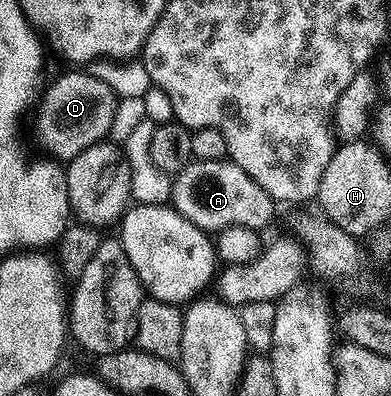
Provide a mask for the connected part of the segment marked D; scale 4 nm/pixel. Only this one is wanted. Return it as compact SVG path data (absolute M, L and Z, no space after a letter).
M81 71L65 73L62 77L55 78L47 89L48 85L40 94L35 114L37 113L37 133L45 144L44 152L50 158L68 163L75 155L87 151L87 147L108 138L119 98L111 87L107 87L107 83L95 79L87 71Z

